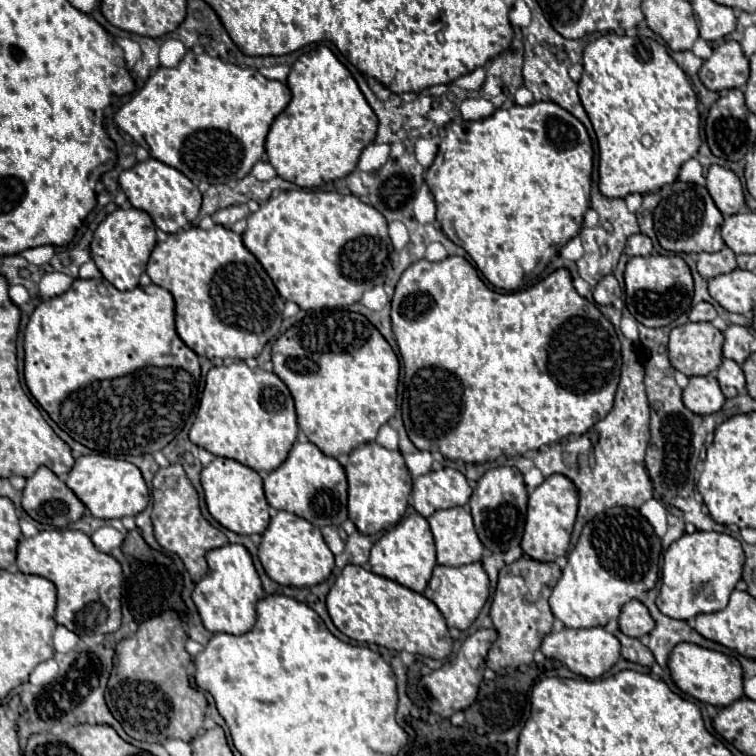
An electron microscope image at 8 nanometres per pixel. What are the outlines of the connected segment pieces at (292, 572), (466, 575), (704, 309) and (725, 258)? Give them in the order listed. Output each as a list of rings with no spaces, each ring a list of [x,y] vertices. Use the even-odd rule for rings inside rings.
[[[277,511],[275,517],[271,519],[267,531],[263,533],[261,545],[259,545],[259,561],[265,569],[265,573],[279,585],[289,585],[289,587],[313,587],[323,583],[335,563],[333,563],[333,553],[329,551],[327,543],[323,541],[323,535],[319,527],[311,525],[303,517],[297,517],[287,511]]]
[[[469,563],[469,565],[461,565],[461,567],[445,567],[445,565],[437,565],[433,569],[433,577],[423,593],[427,599],[431,599],[437,609],[443,613],[447,627],[455,627],[465,631],[479,615],[479,611],[483,609],[487,597],[489,597],[489,577],[483,571],[483,565],[477,563]]]
[[[697,303],[691,313],[689,313],[689,321],[697,323],[697,321],[713,321],[717,317],[715,307],[711,303]]]
[[[723,247],[717,253],[699,253],[697,255],[697,271],[707,281],[717,275],[731,273],[735,267],[737,267],[735,255],[729,247]]]

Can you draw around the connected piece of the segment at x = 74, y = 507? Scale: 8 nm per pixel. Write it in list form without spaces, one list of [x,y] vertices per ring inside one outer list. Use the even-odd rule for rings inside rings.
[[[39,467],[33,477],[27,479],[27,485],[23,489],[21,505],[29,517],[33,517],[39,523],[53,525],[53,527],[67,527],[69,523],[77,521],[85,513],[85,505],[75,497],[75,493],[47,467]]]

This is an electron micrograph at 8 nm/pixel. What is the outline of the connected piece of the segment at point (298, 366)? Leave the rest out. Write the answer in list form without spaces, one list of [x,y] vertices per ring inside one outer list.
[[[347,309],[309,311],[299,323],[287,329],[271,351],[273,371],[287,385],[297,409],[299,429],[315,443],[327,457],[351,453],[367,441],[375,441],[377,431],[395,413],[395,395],[399,381],[399,361],[383,335],[363,317]]]

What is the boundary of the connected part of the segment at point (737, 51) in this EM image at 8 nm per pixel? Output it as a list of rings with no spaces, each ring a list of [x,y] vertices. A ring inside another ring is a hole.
[[[733,39],[717,45],[713,55],[699,69],[699,79],[709,91],[729,91],[745,85],[749,77],[749,61],[741,45]]]

